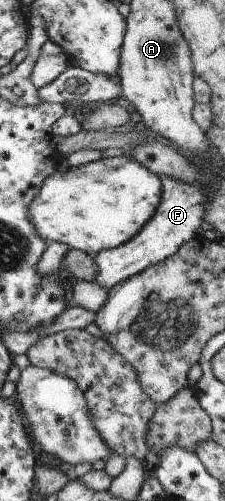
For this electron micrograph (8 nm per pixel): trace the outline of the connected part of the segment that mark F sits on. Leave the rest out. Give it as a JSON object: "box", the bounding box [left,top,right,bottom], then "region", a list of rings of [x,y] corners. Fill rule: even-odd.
{"box":[92,176,207,289],"region":[[[160,176],[159,180],[161,196],[153,216],[127,242],[114,249],[99,251],[93,257],[97,265],[97,276],[92,282],[109,289],[176,253],[183,243],[201,233],[200,223],[202,223],[204,206],[207,203],[205,189],[196,182],[186,183],[168,176]]]}

